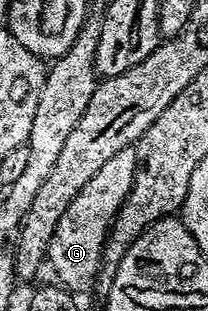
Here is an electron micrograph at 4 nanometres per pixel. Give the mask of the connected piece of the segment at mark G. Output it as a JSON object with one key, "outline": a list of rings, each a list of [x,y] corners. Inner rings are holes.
{"outline":[[[134,148],[122,149],[81,187],[77,199],[65,207],[61,223],[57,223],[55,237],[47,249],[49,269],[56,273],[58,284],[66,287],[72,294],[80,295],[96,284],[99,269],[103,266],[103,246],[119,208],[125,203],[129,191],[134,185],[135,168],[139,166]]]}

